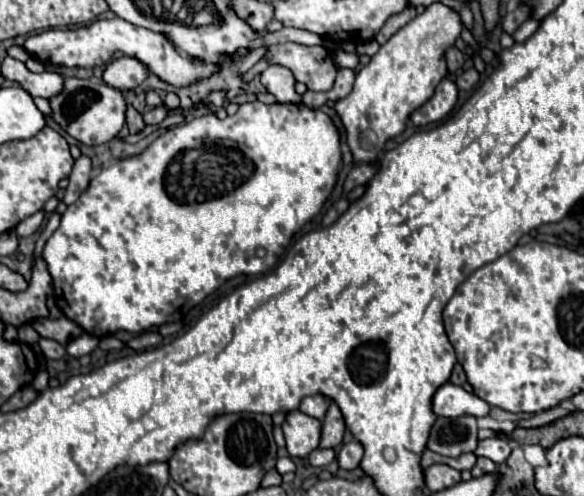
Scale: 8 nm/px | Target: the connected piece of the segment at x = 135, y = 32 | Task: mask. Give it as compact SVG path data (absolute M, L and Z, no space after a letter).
M120 17L100 19L90 23L88 27L78 27L78 29L48 29L48 31L30 35L24 41L24 49L44 65L52 63L52 65L66 65L66 67L98 67L98 65L110 63L114 53L124 53L124 55L138 57L144 65L148 65L150 73L156 73L162 81L176 87L190 85L218 71L216 65L180 55L178 49L172 43L168 43L164 35L152 33L144 27L136 27Z

